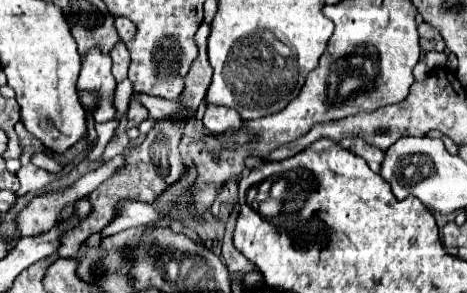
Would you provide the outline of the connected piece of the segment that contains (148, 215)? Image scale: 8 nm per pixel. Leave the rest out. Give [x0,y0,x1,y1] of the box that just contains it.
[100,199,158,239]

